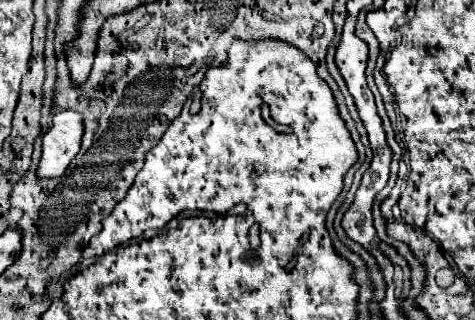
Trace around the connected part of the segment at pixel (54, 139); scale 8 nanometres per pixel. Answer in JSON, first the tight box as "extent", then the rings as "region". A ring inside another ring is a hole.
{"extent":[40,110,84,178],"region":[[[64,110],[52,118],[52,128],[42,138],[40,178],[60,178],[80,150],[84,122],[80,112]]]}

